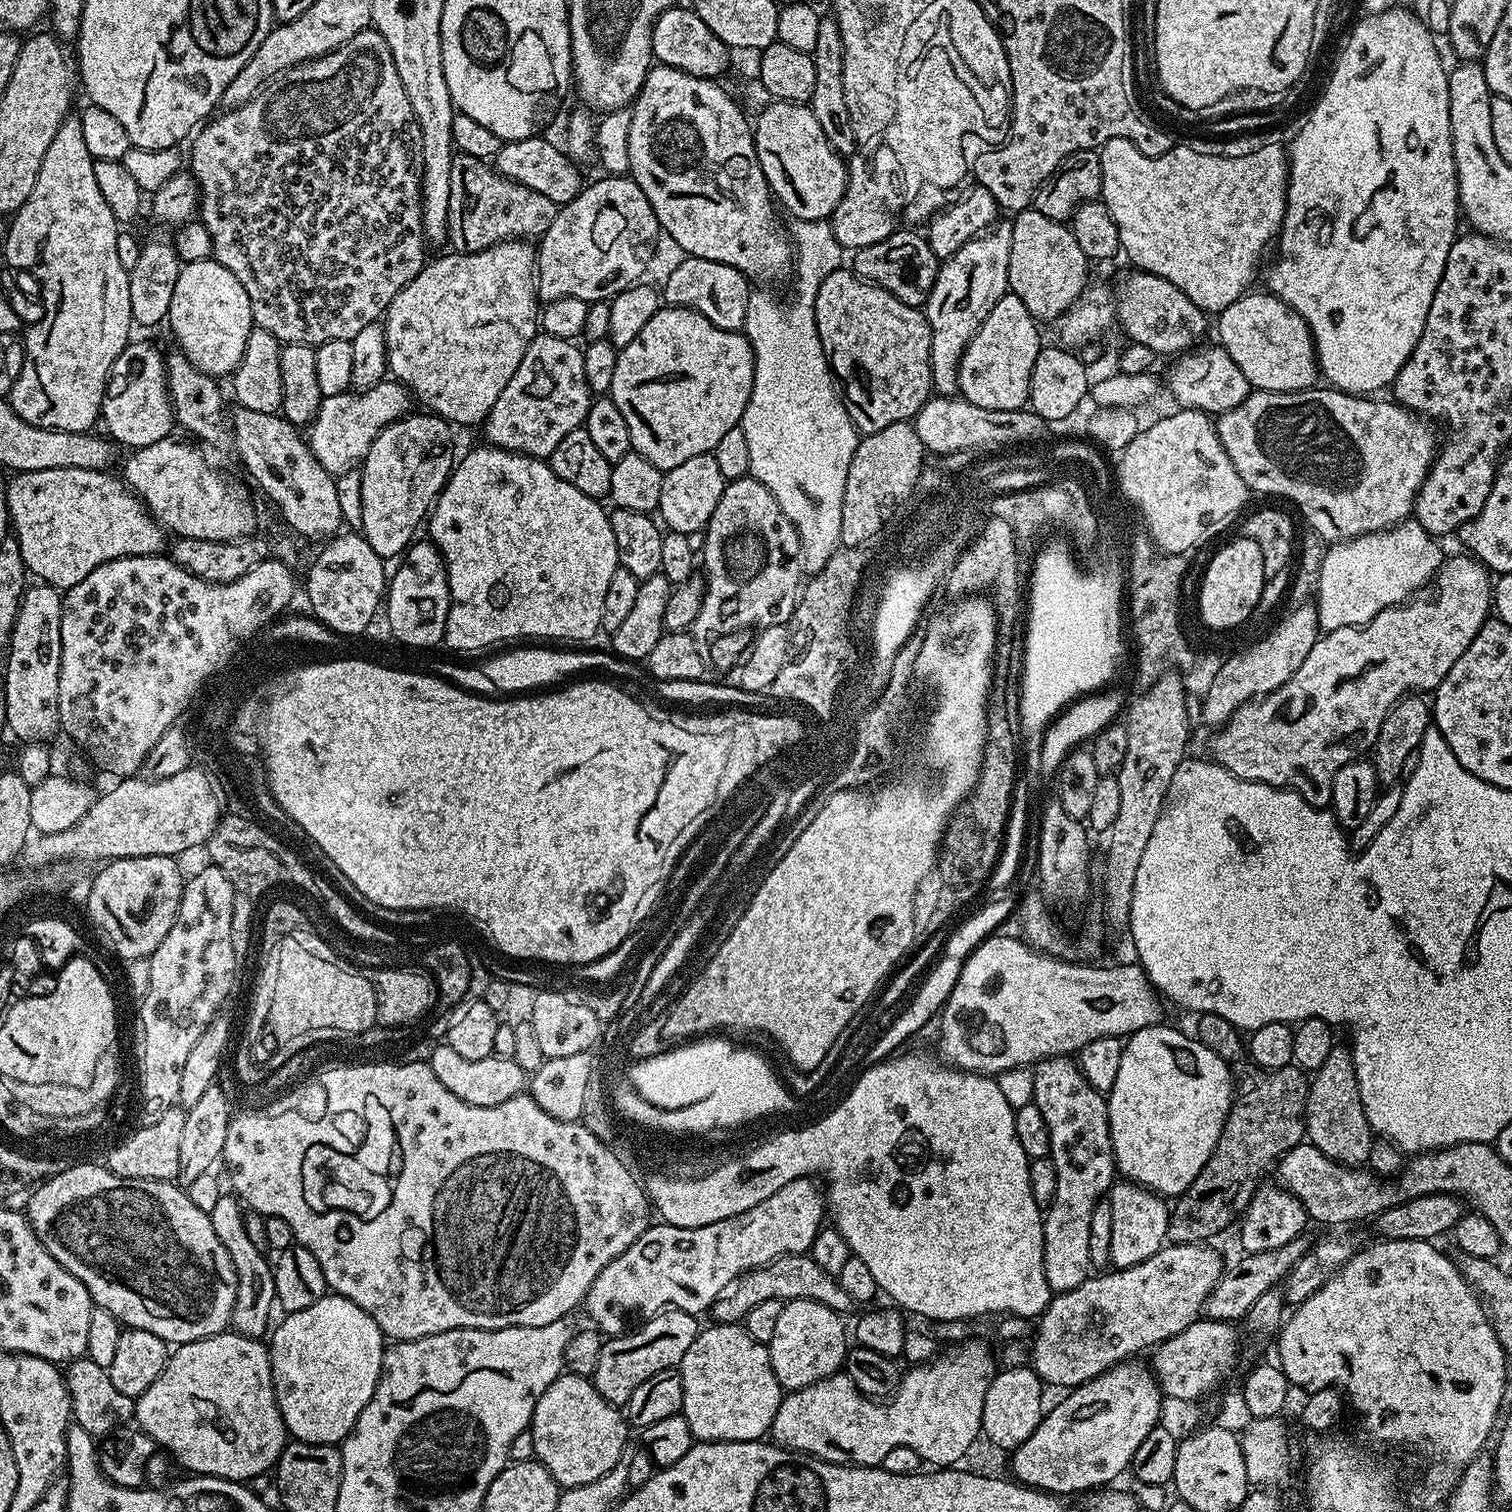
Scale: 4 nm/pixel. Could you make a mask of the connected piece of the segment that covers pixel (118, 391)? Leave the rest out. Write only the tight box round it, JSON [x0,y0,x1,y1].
[102,339,174,450]

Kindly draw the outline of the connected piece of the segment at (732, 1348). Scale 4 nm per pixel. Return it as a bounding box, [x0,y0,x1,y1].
[678,1326,782,1442]

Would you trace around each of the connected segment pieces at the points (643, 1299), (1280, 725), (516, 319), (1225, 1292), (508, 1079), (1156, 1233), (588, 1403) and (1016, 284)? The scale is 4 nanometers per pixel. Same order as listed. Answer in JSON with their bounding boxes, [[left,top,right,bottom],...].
[[582,1176,826,1338],[1211,554,1493,809],[382,238,538,425],[1203,1234,1310,1321],[426,1043,530,1106],[1110,1182,1170,1269],[530,1374,630,1489],[1008,210,1090,322]]

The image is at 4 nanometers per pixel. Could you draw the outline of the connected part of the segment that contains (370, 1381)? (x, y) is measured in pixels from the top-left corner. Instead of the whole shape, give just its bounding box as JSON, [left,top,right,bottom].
[268,1294,386,1445]

